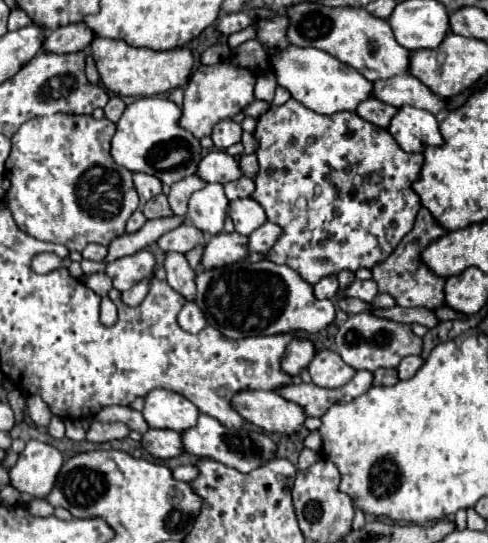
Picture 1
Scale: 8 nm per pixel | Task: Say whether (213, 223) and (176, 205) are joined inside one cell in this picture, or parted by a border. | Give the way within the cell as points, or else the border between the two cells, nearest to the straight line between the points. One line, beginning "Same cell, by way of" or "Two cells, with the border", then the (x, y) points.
Two cells, with the border (186, 215), (191, 194), (204, 188), (206, 183)

